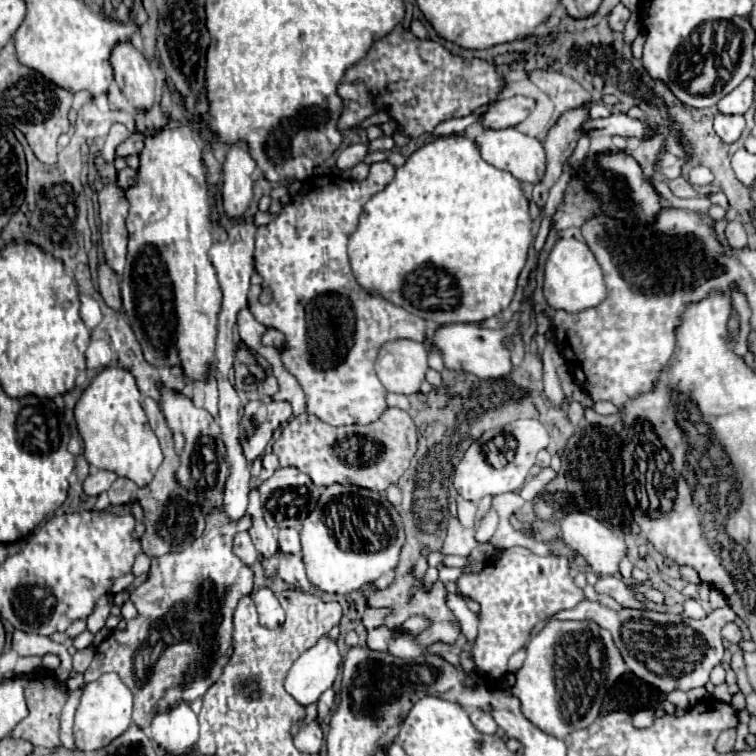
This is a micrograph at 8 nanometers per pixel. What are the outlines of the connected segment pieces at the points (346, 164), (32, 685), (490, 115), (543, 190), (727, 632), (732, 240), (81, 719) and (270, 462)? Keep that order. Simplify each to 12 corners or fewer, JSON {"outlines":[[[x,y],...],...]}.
{"outlines":[[[366,143],[346,147],[336,159],[340,171],[352,169],[368,155]],[[50,673],[24,689],[28,715],[12,737],[34,747],[60,747],[68,693]],[[514,95],[496,101],[482,117],[488,129],[522,123],[536,101]],[[588,107],[558,119],[544,141],[546,173],[534,185],[544,209],[550,187],[576,149]],[[728,623],[722,637],[738,645],[742,641],[742,631],[736,623]],[[728,221],[730,247],[746,247],[746,229],[740,221]],[[116,673],[86,683],[74,717],[80,751],[128,731],[132,691]],[[274,453],[262,457],[260,479],[272,477],[278,469]]]}

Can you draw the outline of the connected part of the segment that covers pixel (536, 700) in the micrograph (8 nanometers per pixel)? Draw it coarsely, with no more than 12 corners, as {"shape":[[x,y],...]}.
{"shape":[[550,621],[510,687],[564,739],[588,727],[626,665],[610,631]]}

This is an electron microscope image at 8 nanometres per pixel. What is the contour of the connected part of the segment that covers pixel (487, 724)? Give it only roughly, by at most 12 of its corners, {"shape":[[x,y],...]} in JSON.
{"shape":[[482,709],[470,711],[470,721],[480,733],[496,733],[498,725]]}

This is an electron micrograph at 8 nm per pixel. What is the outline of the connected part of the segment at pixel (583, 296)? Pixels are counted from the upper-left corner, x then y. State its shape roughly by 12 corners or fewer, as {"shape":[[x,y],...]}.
{"shape":[[560,239],[548,255],[544,297],[580,313],[606,297],[584,241]]}

